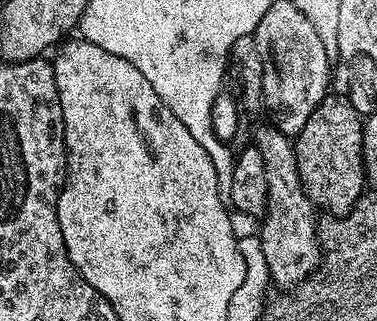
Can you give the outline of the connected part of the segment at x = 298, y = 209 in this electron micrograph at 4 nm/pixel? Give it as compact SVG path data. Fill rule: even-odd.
M259 124L253 130L252 138L252 145L263 156L267 175L267 201L264 210L266 222L260 230L264 263L268 263L270 279L275 286L293 287L311 277L318 270L318 262L322 259L322 246L318 240L319 214L314 202L306 194L300 177L293 140L285 137L274 124L265 124Z

